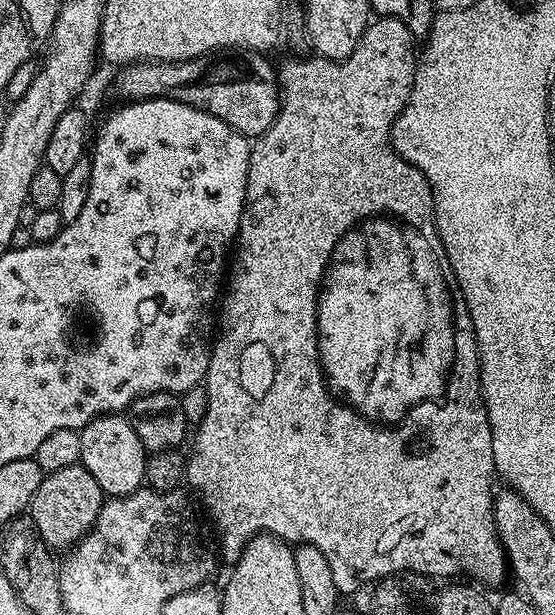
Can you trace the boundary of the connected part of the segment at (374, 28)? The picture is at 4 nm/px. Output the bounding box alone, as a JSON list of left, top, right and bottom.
[185,17,508,593]

